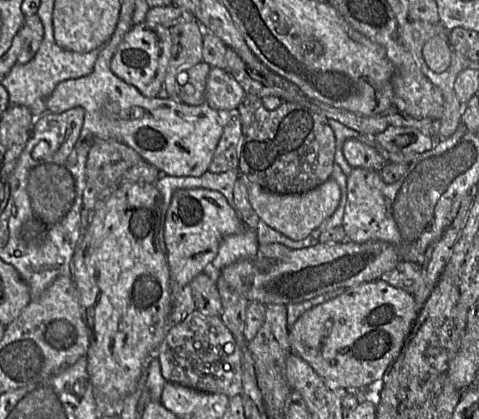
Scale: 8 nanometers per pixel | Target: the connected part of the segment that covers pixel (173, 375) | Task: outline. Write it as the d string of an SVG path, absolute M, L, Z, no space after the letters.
M194 311L182 322L171 325L155 357L167 382L204 393L223 394L228 398L243 392L243 348L218 316L204 316Z

